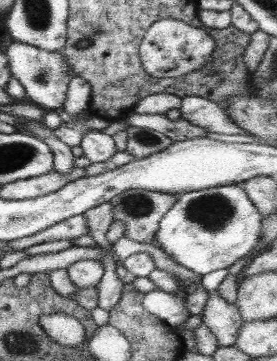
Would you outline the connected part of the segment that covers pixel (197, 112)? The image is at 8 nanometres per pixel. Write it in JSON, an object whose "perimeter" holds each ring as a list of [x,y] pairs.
{"perimeter":[[[186,96],[181,100],[180,118],[206,129],[207,132],[249,134],[231,120],[224,108],[216,102],[200,96]]]}

